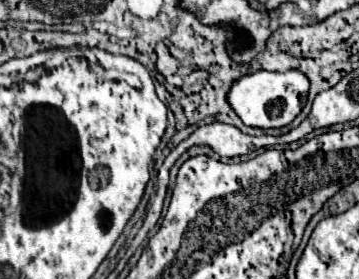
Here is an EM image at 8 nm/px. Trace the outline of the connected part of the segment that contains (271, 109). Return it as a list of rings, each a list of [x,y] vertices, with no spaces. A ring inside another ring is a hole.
[[[261,69],[237,79],[237,83],[233,83],[233,87],[229,89],[227,101],[245,125],[271,129],[289,125],[301,113],[307,99],[307,91],[309,91],[309,79],[301,71],[291,69],[285,73],[273,73]]]

